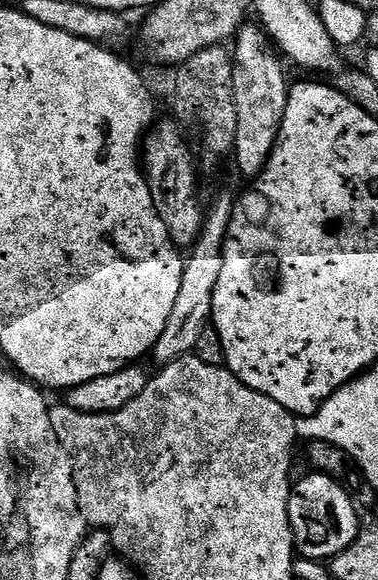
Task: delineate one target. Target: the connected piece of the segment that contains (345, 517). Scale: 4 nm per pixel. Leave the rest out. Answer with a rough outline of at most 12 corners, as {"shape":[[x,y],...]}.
{"shape":[[295,483],[290,524],[305,559],[336,558],[360,535],[341,483]]}

